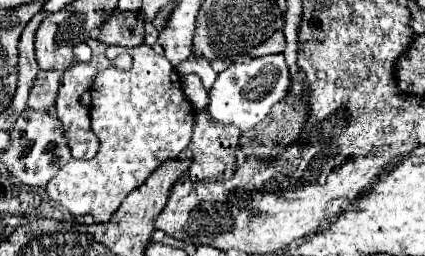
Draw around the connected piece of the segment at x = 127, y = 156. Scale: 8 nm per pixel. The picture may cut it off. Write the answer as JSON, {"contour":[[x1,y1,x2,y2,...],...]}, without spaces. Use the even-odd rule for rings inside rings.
{"contour":[[141,44,137,48,123,48,123,46,109,46,105,56,113,60,119,54,129,54,133,58,131,70,123,72,113,66,101,70,99,76,95,76,91,84,91,130,99,138,99,152,93,160,69,160,65,166,59,168,59,172,49,180,47,184,47,196,57,202,61,208,69,210,73,216,91,214,95,222,109,222,109,218,115,214,115,210,121,206,125,196,139,188,149,174,161,166,167,158,177,158,191,140,191,128,195,122,195,110,191,102,187,102,187,96,181,88,181,76,173,68,173,64,157,54,151,46]]}

